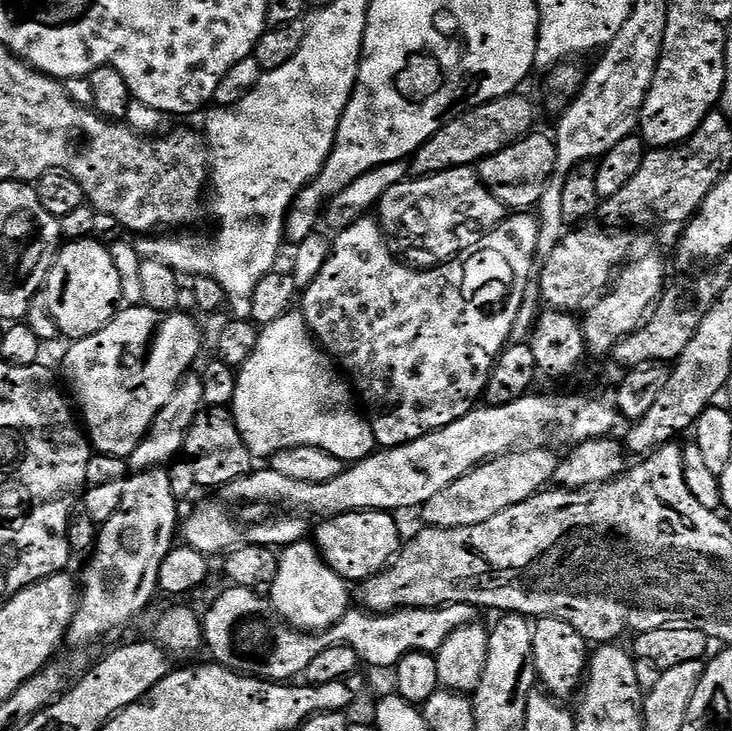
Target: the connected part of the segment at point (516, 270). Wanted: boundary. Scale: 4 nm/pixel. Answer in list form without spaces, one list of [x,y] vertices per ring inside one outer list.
[[[509,215],[493,232],[487,232],[486,235],[479,237],[467,250],[453,256],[451,260],[443,261],[439,266],[430,268],[409,268],[403,259],[398,258],[389,237],[375,219],[356,220],[354,226],[339,229],[335,233],[337,236],[332,240],[332,253],[326,258],[322,270],[318,270],[318,278],[314,278],[314,282],[310,282],[310,286],[303,289],[302,311],[308,328],[316,337],[320,347],[350,377],[358,393],[359,403],[366,413],[368,425],[372,428],[376,443],[381,449],[397,448],[414,442],[442,426],[450,426],[450,422],[466,415],[483,397],[484,387],[488,384],[488,375],[492,373],[496,360],[508,344],[510,330],[514,326],[514,317],[518,315],[518,306],[522,306],[522,294],[526,294],[526,282],[534,274],[539,229],[540,221],[535,215]]]

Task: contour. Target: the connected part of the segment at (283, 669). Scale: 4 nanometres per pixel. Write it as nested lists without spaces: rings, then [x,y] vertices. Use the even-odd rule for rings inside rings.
[[[228,586],[225,589],[225,592],[209,606],[208,613],[206,611],[203,613],[204,643],[207,651],[209,653],[212,651],[211,659],[215,663],[243,676],[253,676],[259,680],[295,681],[297,678],[303,677],[306,666],[310,666],[311,660],[317,654],[322,654],[322,650],[335,644],[350,646],[350,650],[357,652],[365,665],[392,670],[395,669],[402,657],[411,652],[435,654],[442,646],[442,642],[446,642],[446,638],[450,638],[450,634],[454,634],[456,628],[475,624],[478,620],[478,616],[476,616],[478,609],[475,604],[448,604],[445,608],[400,608],[396,612],[383,614],[373,614],[359,606],[352,606],[333,628],[328,628],[325,632],[302,632],[298,628],[293,628],[276,613],[276,609],[272,607],[272,601],[267,595],[251,588]]]

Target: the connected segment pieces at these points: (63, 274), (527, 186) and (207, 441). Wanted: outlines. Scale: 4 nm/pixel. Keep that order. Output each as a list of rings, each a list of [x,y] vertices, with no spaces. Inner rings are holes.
[[[95,238],[86,240],[73,240],[65,243],[58,255],[54,266],[48,275],[46,285],[46,299],[50,302],[49,314],[54,318],[56,331],[61,337],[69,336],[69,341],[75,342],[86,338],[90,334],[98,334],[114,319],[121,307],[124,295],[122,294],[122,281],[118,278],[118,269],[114,267],[114,258],[107,243]]]
[[[532,130],[512,144],[506,145],[501,152],[485,157],[478,164],[480,181],[487,186],[490,194],[498,198],[508,210],[532,210],[546,190],[546,182],[554,174],[556,165],[556,142],[551,135],[543,136],[539,130]]]
[[[201,408],[198,418],[194,418],[186,434],[183,455],[190,462],[190,466],[194,466],[194,478],[201,489],[222,490],[230,482],[247,476],[254,468],[252,452],[246,442],[242,442],[236,419],[228,408]]]

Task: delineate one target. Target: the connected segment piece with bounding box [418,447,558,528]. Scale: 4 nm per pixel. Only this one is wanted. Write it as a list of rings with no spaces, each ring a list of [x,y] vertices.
[[[547,447],[525,448],[488,460],[458,478],[458,482],[450,482],[442,494],[434,494],[430,502],[422,505],[418,515],[429,528],[478,526],[478,522],[486,522],[486,518],[494,518],[494,514],[502,514],[502,510],[526,502],[553,483],[558,456],[548,451]]]

